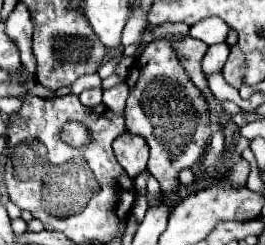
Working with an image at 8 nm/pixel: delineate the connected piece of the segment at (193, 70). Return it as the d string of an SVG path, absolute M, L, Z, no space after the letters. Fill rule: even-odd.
M166 34L164 38L172 42L172 48L176 50L178 60L182 62L186 74L196 84L196 88L204 90L206 88L206 78L202 74L200 62L202 62L202 56L206 54L208 46L202 44L200 40L194 40L192 36L182 36L182 34Z

